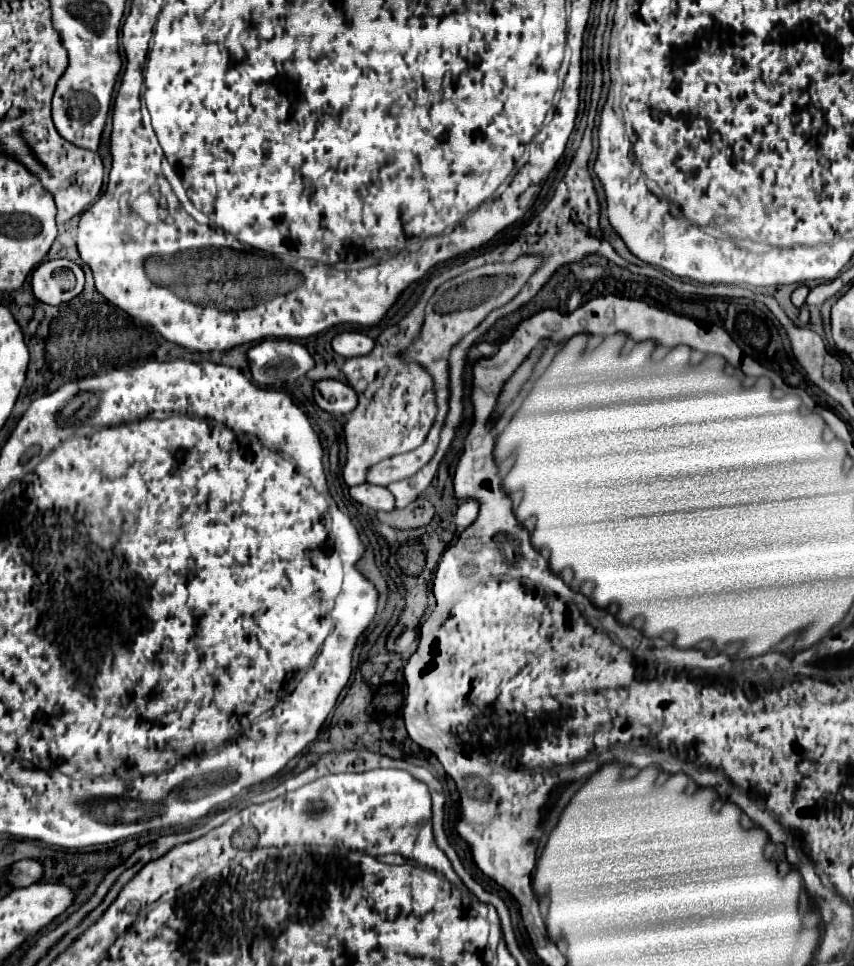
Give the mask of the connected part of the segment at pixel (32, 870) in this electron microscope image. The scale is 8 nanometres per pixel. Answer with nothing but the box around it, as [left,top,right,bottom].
[9,859,43,887]

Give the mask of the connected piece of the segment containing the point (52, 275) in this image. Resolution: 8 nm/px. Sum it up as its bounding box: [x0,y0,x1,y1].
[33,259,83,305]

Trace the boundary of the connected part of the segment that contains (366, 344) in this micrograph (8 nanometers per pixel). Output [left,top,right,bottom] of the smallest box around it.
[331,331,375,359]

